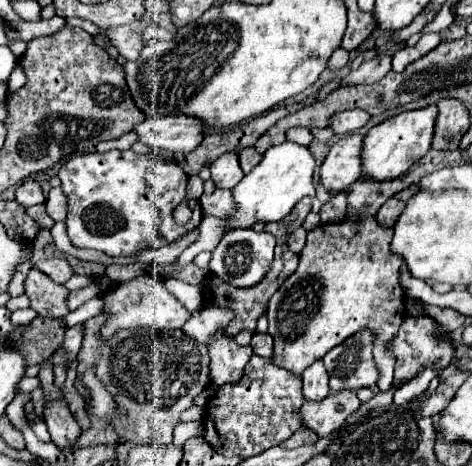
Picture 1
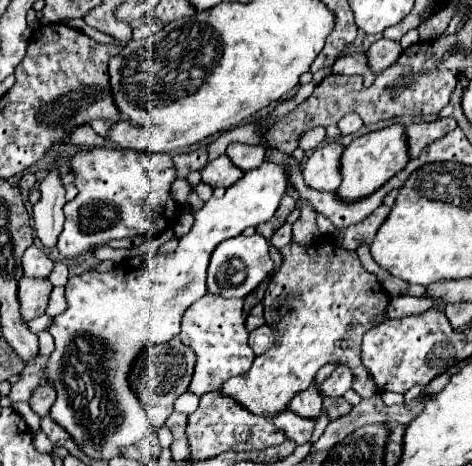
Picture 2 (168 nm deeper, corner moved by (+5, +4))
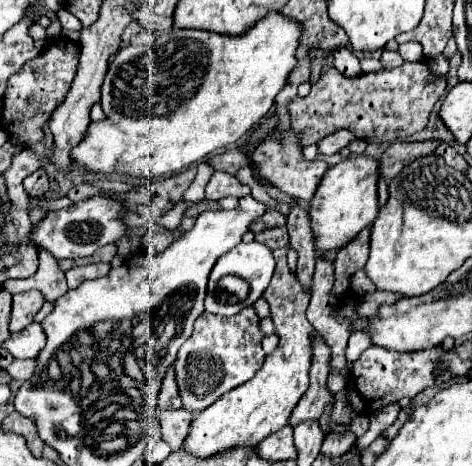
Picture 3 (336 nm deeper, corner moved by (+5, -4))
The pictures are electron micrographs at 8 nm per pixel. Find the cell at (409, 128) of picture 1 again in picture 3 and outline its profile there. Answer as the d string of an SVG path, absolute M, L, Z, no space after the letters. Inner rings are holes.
M365 154L349 156L325 172L323 182L319 182L319 188L311 198L307 210L317 256L333 258L337 250L349 244L363 228L367 228L375 220L379 212L377 178L379 178L379 164L375 158Z

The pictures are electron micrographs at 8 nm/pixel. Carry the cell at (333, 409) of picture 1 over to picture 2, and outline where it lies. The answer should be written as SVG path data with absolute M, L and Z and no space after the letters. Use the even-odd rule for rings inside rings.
M289 410L287 412L279 412L279 416L275 416L275 426L281 428L285 432L287 438L295 440L297 444L305 444L311 440L313 436L313 430L315 430L315 424L317 420L303 420L301 416L295 416L295 412L291 414Z

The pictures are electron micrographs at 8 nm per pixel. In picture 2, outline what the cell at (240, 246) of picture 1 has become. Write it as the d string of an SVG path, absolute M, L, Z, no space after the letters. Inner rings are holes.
M258 233L249 237L241 234L231 240L225 240L211 254L211 262L207 270L207 290L223 298L245 298L267 276L271 276L271 272L273 272L273 260L269 258L267 240Z

